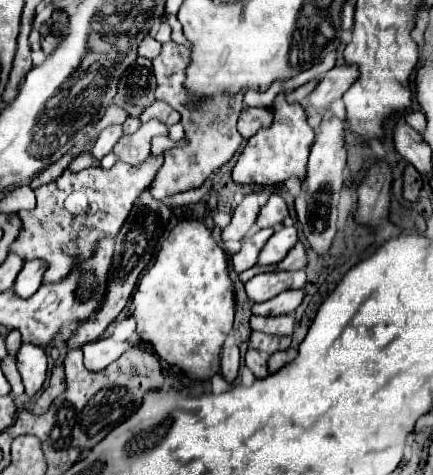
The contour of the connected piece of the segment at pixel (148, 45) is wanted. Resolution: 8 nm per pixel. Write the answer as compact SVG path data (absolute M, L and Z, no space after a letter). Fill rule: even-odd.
M146 36L146 38L140 42L140 46L138 46L138 54L144 56L144 58L150 58L150 60L154 60L160 52L162 52L162 44L156 42L152 36Z

